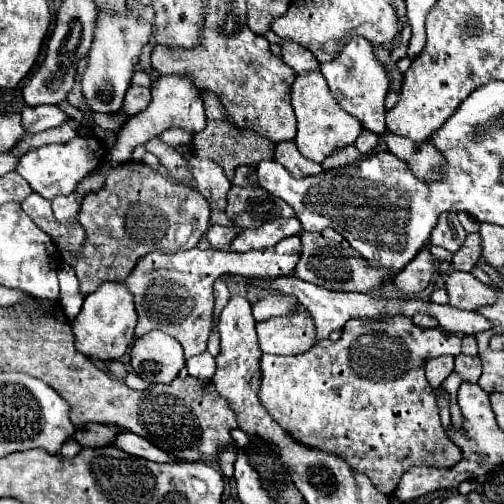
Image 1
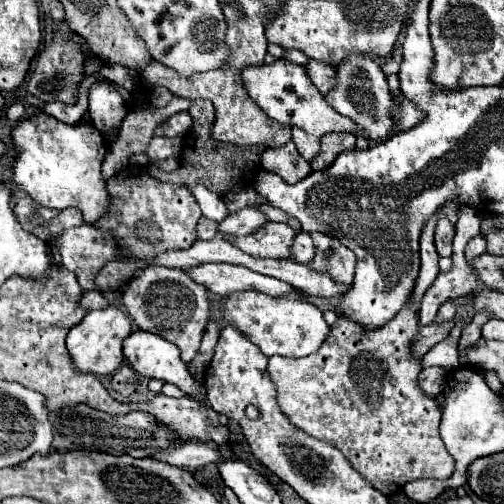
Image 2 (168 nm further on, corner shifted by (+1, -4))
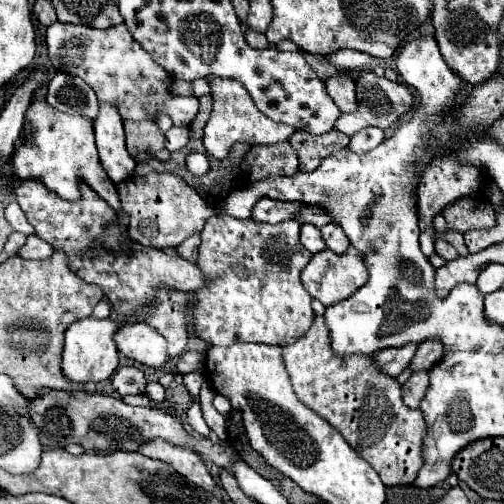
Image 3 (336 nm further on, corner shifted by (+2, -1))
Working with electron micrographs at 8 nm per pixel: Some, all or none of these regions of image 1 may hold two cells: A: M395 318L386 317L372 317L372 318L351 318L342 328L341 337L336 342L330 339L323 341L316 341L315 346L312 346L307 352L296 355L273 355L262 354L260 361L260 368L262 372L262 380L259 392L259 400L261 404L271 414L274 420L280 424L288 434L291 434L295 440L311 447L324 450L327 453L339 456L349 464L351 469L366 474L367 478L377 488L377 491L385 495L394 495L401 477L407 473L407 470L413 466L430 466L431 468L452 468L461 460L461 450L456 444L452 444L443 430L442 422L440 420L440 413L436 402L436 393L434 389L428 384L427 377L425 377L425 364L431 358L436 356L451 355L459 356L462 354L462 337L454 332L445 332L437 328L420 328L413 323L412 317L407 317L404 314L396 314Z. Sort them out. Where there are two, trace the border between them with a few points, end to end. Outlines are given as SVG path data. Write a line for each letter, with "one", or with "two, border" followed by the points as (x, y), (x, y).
A: one

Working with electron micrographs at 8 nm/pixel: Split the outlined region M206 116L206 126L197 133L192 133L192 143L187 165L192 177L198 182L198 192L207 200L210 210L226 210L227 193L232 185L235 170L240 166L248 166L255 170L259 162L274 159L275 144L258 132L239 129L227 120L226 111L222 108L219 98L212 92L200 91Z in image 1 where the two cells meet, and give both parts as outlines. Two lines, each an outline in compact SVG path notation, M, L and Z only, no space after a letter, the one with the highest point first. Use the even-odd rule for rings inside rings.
M200 91L200 96L206 116L206 126L203 127L203 130L192 133L190 149L193 148L193 150L190 151L190 154L217 162L223 168L223 173L229 181L232 181L235 170L240 166L248 166L255 170L259 162L274 159L276 145L271 140L264 138L253 130L239 129L232 126L227 120L226 111L222 108L219 98L212 92Z
M192 154L187 156L187 165L191 169L192 177L198 182L198 192L207 200L210 210L225 211L227 193L229 193L232 181L229 181L223 173L223 168L213 160L198 158Z

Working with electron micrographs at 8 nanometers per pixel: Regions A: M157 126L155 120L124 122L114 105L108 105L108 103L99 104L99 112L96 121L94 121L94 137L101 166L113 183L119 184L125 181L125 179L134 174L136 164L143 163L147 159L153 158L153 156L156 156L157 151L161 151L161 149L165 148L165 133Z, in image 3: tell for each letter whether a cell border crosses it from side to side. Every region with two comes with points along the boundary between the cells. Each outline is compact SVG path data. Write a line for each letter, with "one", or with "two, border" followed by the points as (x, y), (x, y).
A: two, border (124, 122), (123, 136), (125, 147), (136, 163)

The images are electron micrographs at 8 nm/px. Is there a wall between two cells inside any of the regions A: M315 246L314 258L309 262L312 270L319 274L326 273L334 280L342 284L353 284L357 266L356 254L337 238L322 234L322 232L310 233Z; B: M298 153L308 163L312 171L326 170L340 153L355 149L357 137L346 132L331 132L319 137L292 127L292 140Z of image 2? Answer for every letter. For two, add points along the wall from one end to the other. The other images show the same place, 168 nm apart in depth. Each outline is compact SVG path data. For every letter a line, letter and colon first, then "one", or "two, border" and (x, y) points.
A: one
B: two, border (321, 137), (319, 152), (308, 162)

